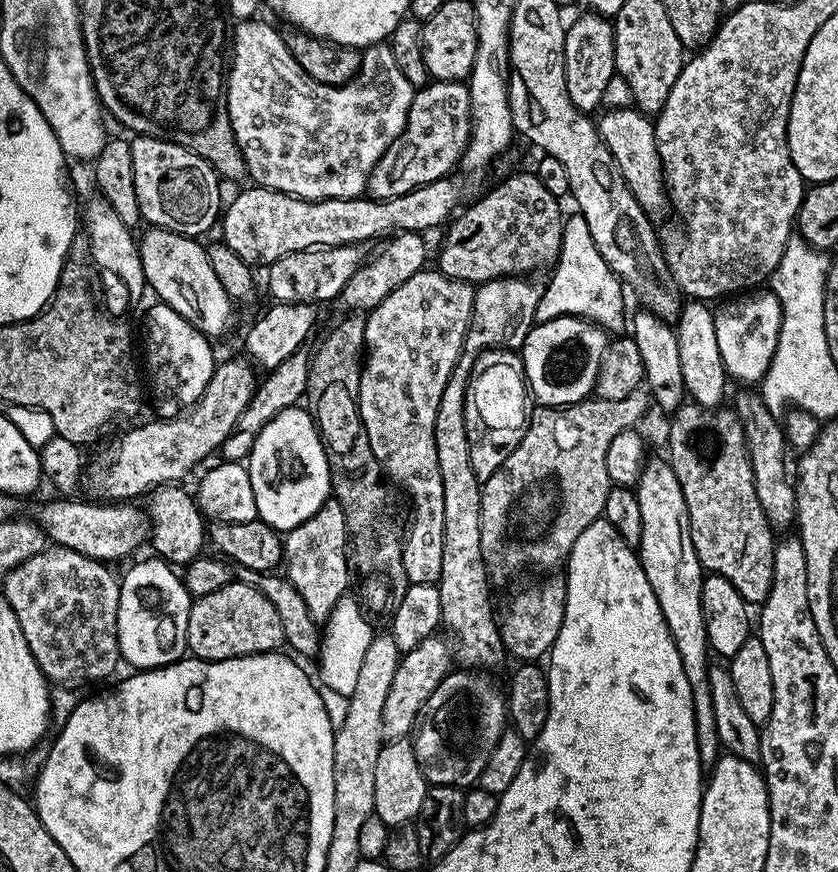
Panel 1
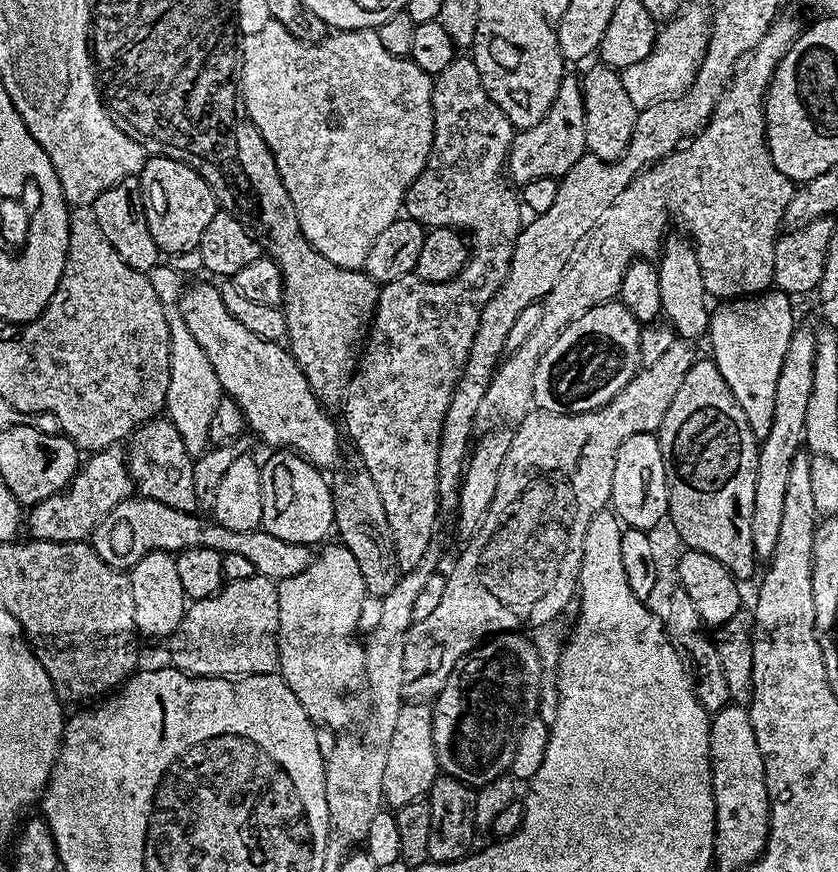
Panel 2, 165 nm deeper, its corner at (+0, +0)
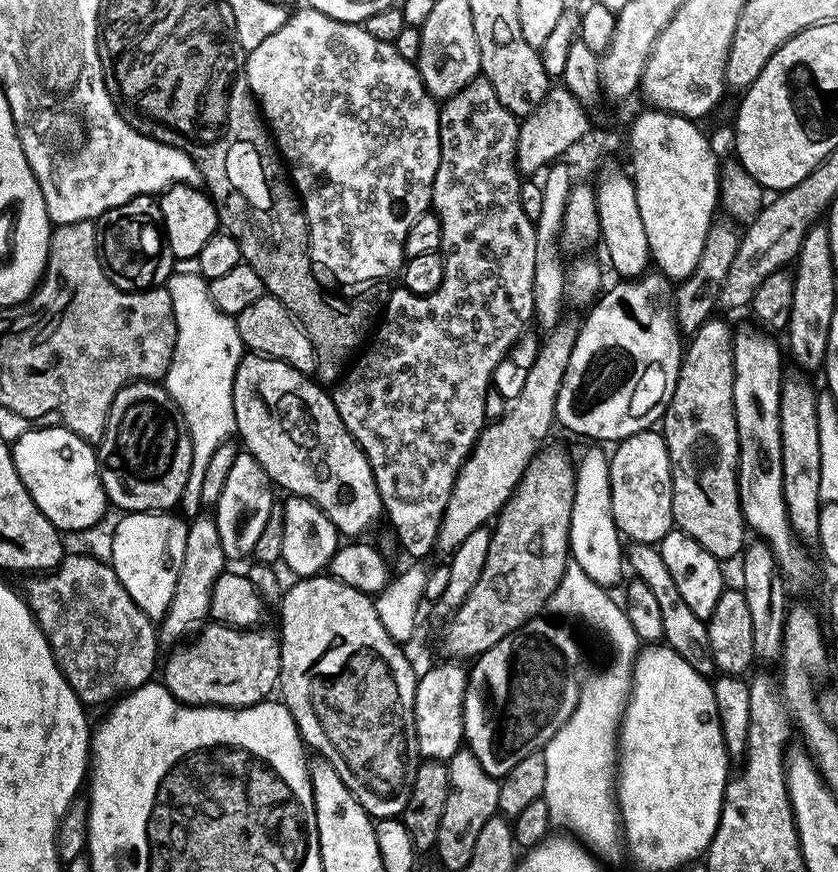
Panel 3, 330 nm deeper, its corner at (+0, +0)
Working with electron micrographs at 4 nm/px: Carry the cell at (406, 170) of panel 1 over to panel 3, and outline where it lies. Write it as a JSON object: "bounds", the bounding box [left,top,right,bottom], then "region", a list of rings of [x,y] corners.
{"bounds":[331,75,536,556],"region":[[[479,75],[464,87],[453,92],[447,100],[439,105],[440,110],[440,161],[434,174],[432,187],[431,211],[440,220],[440,248],[442,249],[442,275],[438,290],[429,297],[419,296],[409,288],[397,286],[393,292],[387,293],[382,305],[382,315],[378,327],[371,337],[370,343],[355,357],[354,363],[340,377],[335,385],[336,392],[331,393],[332,401],[336,404],[338,414],[346,426],[348,433],[358,442],[358,446],[366,454],[372,467],[374,482],[378,486],[383,515],[388,516],[400,544],[412,556],[424,556],[433,551],[436,545],[436,535],[442,522],[442,514],[446,510],[447,500],[455,486],[456,476],[464,460],[471,454],[472,448],[480,432],[486,425],[486,394],[493,387],[492,375],[496,367],[506,360],[513,344],[521,337],[526,326],[534,320],[534,262],[536,261],[536,226],[529,216],[521,215],[520,219],[520,252],[516,252],[516,216],[518,217],[518,189],[522,183],[516,167],[516,143],[520,133],[518,118],[513,112],[508,112],[500,104],[498,94],[494,94],[494,86],[484,75]]]}

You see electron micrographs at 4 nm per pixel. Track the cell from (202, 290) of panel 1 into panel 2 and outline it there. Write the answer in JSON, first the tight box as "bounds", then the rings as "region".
{"bounds":[180,283,341,470],"region":[[[215,283],[192,284],[189,288],[187,285],[180,293],[180,313],[186,326],[190,326],[190,334],[194,334],[194,342],[202,346],[210,366],[214,366],[214,374],[218,374],[221,389],[236,400],[244,412],[247,427],[253,428],[269,444],[269,449],[298,452],[321,470],[331,469],[341,459],[341,429],[338,424],[336,429],[335,422],[324,413],[327,411],[322,407],[320,399],[310,390],[298,362],[283,343],[263,340],[258,338],[258,334],[250,334],[250,330],[246,330],[246,326],[242,326],[242,322],[238,322],[238,318],[234,318],[230,310],[226,310],[219,287]]]}

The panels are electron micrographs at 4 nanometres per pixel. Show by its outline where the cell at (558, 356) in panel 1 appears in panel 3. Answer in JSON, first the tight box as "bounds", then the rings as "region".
{"bounds":[555,270,682,442],"region":[[[652,270],[643,276],[624,278],[616,283],[620,284],[614,285],[608,293],[605,291],[603,295],[591,305],[593,308],[589,310],[588,317],[584,320],[584,325],[579,325],[577,340],[574,342],[573,352],[570,354],[570,360],[566,365],[565,373],[562,375],[561,388],[558,390],[556,400],[555,423],[559,425],[559,427],[569,428],[576,436],[589,436],[589,438],[592,439],[589,441],[592,442],[604,442],[600,440],[619,442],[630,438],[634,434],[645,431],[649,426],[655,425],[652,423],[654,423],[655,420],[657,423],[657,421],[663,417],[668,403],[672,400],[676,379],[680,373],[680,362],[682,359],[682,340],[680,344],[680,339],[682,339],[682,333],[676,326],[676,313],[672,311],[672,293],[674,288],[668,277],[659,271]]]}

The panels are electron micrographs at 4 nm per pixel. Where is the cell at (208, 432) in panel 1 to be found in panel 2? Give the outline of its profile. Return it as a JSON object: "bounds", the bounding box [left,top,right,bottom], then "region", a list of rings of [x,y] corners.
{"bounds":[26,447,133,544],"region":[[[119,447],[104,448],[101,452],[91,453],[88,461],[76,469],[76,477],[61,492],[50,498],[31,505],[26,512],[26,532],[34,540],[74,544],[91,537],[100,519],[114,510],[118,502],[133,495],[132,475],[128,472],[128,461]]]}

